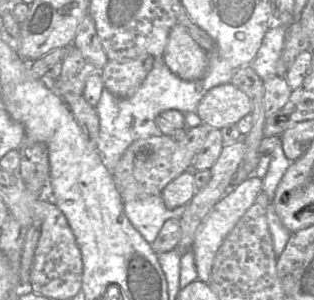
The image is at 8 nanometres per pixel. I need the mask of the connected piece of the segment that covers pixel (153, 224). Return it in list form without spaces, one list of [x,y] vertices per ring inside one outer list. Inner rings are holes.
[[[155,195],[145,199],[124,202],[123,208],[133,227],[149,244],[152,244],[165,221],[169,218],[180,219],[186,210],[186,205],[168,209],[162,196]]]

